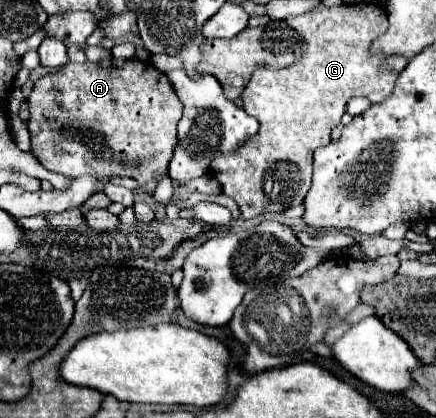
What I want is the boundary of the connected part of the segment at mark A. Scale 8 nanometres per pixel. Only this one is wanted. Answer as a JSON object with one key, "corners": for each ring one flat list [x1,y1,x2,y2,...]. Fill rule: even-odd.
{"corners":[[111,57,107,61,83,65,69,61,59,73,43,75,29,95,29,111,31,119,27,127,31,129,31,147,45,169,69,177,131,177,139,183,143,193,153,195,157,183,167,175,167,167,177,145,177,123,183,107,167,77,151,63]]}

